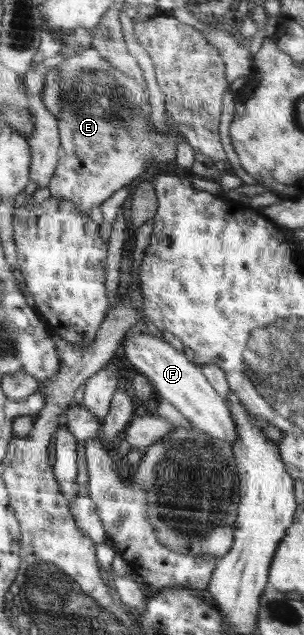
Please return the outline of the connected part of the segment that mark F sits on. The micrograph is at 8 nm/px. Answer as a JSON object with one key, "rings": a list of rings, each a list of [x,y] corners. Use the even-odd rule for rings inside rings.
{"rings":[[[137,328],[124,336],[121,349],[121,357],[133,365],[138,373],[148,378],[161,398],[174,405],[193,427],[231,445],[235,443],[238,434],[229,411],[230,407],[227,406],[227,399],[209,385],[210,381],[205,379],[205,374],[201,373],[201,369],[195,367],[195,363],[191,363],[182,351],[177,351],[169,342],[152,336],[147,330],[141,331]]]}

